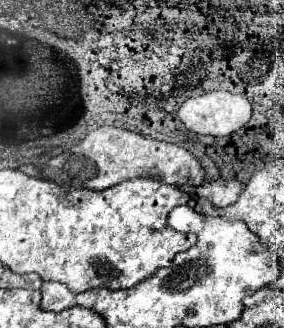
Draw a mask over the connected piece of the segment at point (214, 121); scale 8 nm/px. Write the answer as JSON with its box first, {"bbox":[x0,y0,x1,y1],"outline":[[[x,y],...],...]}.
{"bbox":[179,91,251,137],"outline":[[[209,91],[187,99],[179,107],[181,123],[199,135],[225,137],[239,131],[251,119],[251,103],[227,91]]]}

